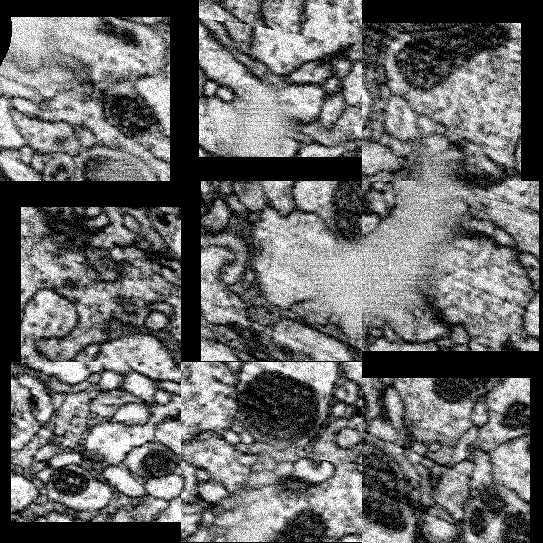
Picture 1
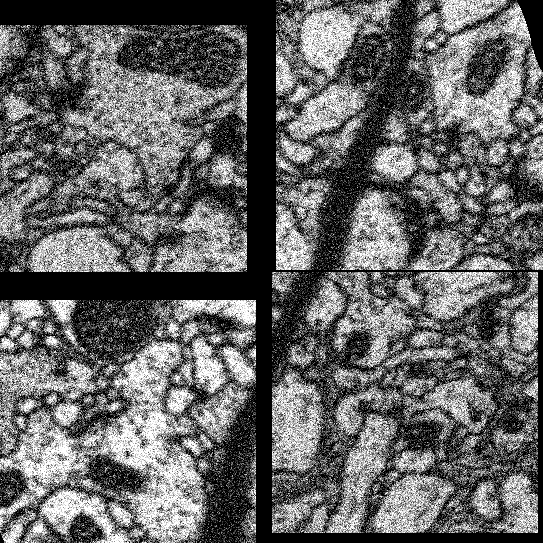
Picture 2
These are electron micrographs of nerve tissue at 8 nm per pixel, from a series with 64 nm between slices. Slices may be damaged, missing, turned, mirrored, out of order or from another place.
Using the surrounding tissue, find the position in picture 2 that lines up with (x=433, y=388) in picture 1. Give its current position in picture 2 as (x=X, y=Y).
(x=163, y=483)

